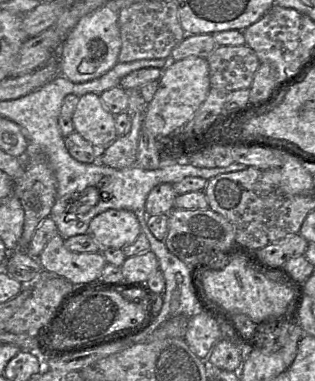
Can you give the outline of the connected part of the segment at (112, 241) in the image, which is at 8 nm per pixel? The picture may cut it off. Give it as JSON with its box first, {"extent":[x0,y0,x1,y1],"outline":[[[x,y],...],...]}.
{"extent":[87,209,140,249],"outline":[[[108,209],[91,220],[87,234],[100,249],[122,249],[133,244],[140,233],[140,223],[132,211]]]}

